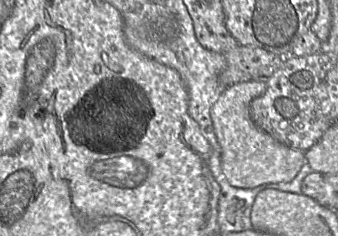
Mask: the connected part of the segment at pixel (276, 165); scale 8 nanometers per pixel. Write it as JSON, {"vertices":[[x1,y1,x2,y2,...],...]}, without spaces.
{"vertices":[[252,79,229,86,211,109,214,131,221,148,221,169,229,184,236,188,255,188,266,183,291,181,306,162,303,151,278,142,252,121,250,104,266,91,266,84]]}

